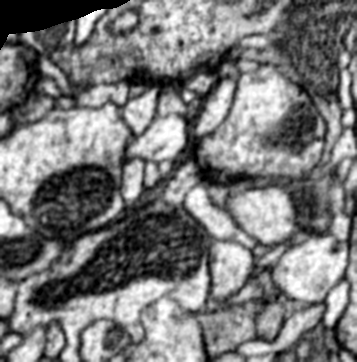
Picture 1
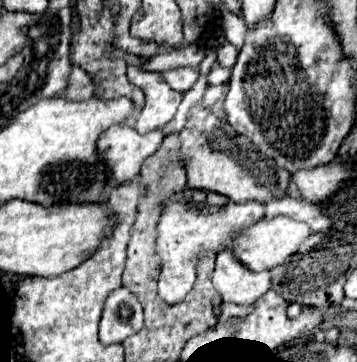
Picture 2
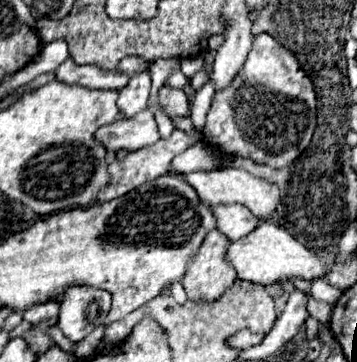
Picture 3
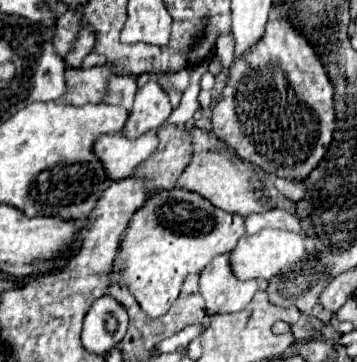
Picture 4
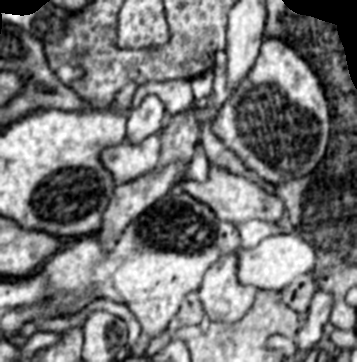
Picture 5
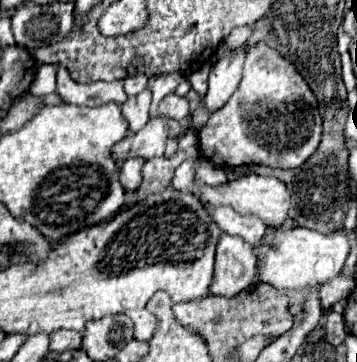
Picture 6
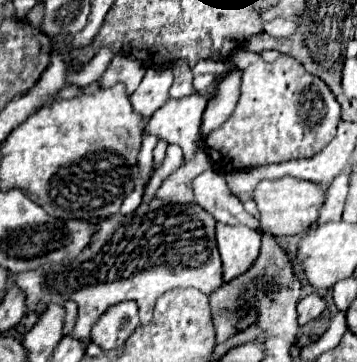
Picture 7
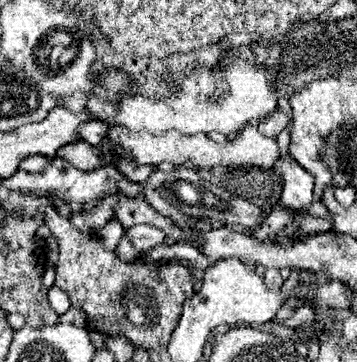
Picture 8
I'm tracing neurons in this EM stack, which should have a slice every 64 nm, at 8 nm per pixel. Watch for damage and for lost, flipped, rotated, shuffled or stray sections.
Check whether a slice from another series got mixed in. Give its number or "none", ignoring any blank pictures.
8

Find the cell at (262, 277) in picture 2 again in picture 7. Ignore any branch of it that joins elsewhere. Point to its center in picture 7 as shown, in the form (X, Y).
(240, 246)

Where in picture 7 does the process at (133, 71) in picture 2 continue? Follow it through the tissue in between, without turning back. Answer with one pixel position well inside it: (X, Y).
(153, 92)

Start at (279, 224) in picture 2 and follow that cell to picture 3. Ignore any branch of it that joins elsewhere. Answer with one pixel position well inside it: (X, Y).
(270, 255)

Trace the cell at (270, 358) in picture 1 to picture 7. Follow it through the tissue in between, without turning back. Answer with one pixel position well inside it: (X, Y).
(237, 361)

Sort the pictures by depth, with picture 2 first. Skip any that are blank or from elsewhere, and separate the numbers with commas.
2, 4, 5, 3, 6, 1, 7

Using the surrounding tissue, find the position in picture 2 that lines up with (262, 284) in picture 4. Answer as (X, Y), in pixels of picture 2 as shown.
(277, 273)

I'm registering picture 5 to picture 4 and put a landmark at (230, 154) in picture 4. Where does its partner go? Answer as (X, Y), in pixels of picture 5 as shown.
(229, 163)

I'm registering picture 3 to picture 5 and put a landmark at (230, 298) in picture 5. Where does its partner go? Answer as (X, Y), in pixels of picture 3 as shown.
(208, 284)

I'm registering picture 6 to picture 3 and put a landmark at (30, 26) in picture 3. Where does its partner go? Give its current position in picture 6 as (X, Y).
(19, 53)

